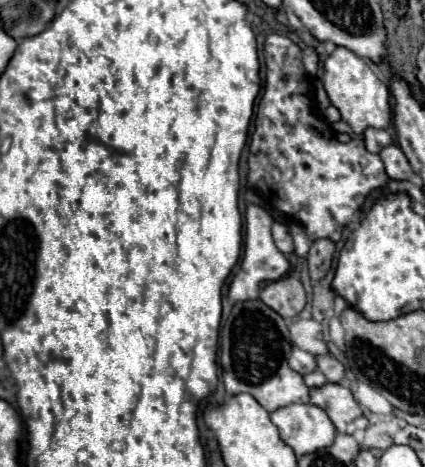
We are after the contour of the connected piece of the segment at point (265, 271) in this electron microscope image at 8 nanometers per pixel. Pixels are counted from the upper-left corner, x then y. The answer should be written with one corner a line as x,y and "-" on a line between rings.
248,205
246,209
246,239
244,239
244,259
240,263
242,271
238,271
238,275
232,279
230,287
228,287
228,297
232,301
248,301
248,299
256,299
258,295
258,285
264,281
278,281
280,277
284,277
290,269
290,263
286,259
284,253
278,251
278,247
274,245
272,239
272,215
258,207
258,205

